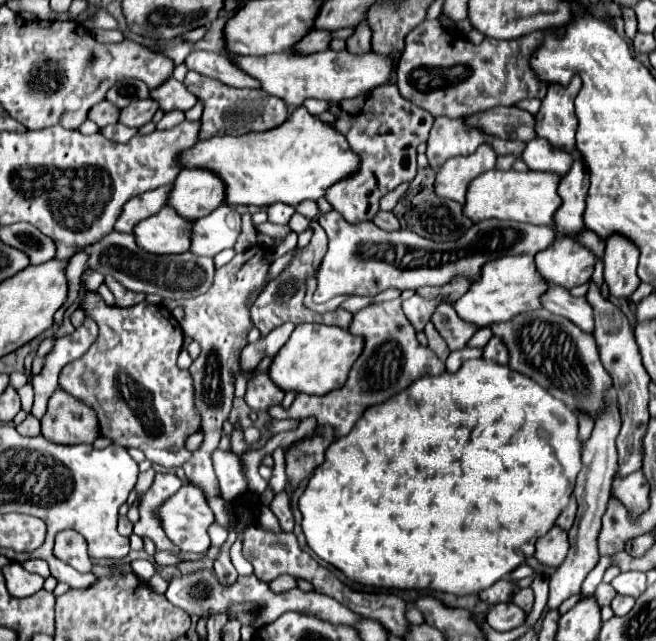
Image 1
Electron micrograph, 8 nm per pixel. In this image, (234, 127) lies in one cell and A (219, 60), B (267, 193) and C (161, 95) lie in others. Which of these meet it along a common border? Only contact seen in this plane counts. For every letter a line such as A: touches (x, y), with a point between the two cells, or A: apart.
A: touches (221, 82)
B: touches (246, 132)
C: touches (189, 90)

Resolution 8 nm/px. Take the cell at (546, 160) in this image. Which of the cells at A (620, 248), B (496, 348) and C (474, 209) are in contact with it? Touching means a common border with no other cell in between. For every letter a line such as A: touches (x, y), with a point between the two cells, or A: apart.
A: apart
B: apart
C: touches (547, 171)

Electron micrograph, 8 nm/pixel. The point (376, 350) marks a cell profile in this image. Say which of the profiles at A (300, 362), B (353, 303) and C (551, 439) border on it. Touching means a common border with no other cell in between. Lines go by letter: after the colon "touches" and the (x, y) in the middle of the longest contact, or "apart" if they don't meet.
A: touches (347, 374)
B: touches (362, 307)
C: touches (385, 401)

